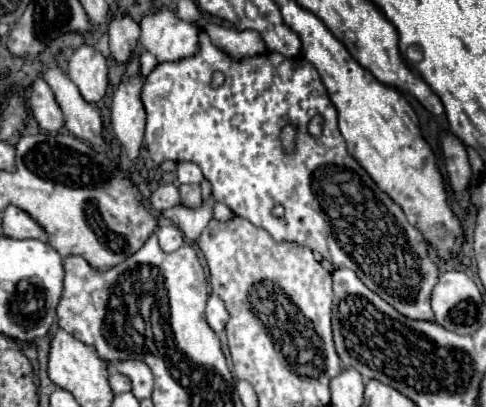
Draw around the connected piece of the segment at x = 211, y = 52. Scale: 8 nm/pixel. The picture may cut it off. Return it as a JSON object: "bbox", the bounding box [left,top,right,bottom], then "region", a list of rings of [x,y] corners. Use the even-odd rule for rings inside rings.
{"bbox":[142,30,440,320],"region":[[[200,30],[198,32],[198,52],[188,56],[188,58],[182,58],[182,60],[176,60],[176,62],[162,62],[158,64],[146,78],[146,84],[142,88],[142,102],[144,102],[144,108],[146,108],[146,136],[144,136],[144,142],[148,146],[148,152],[150,152],[150,158],[156,162],[156,164],[162,164],[164,160],[174,160],[174,162],[194,162],[202,168],[202,174],[204,178],[212,184],[212,198],[216,202],[224,202],[236,216],[240,218],[246,218],[250,220],[254,226],[260,226],[264,230],[270,232],[270,236],[274,236],[274,240],[282,242],[282,240],[292,240],[292,242],[298,242],[298,244],[306,244],[308,248],[312,250],[318,250],[326,260],[330,260],[334,266],[342,266],[342,268],[350,268],[356,272],[356,276],[370,288],[374,290],[382,300],[386,300],[392,308],[396,308],[402,316],[410,318],[410,320],[434,320],[434,312],[430,308],[430,296],[432,296],[432,290],[440,278],[440,270],[436,266],[436,262],[430,258],[430,252],[428,252],[428,242],[426,238],[422,236],[422,232],[418,228],[414,228],[402,208],[386,194],[382,192],[374,180],[366,174],[366,170],[348,154],[346,150],[346,142],[342,140],[342,134],[338,130],[338,118],[336,118],[336,112],[334,112],[334,104],[330,102],[328,98],[328,92],[316,72],[316,68],[306,62],[302,56],[298,58],[286,58],[278,52],[264,52],[264,54],[258,54],[258,56],[248,56],[248,58],[242,58],[242,60],[236,60],[232,56],[228,56],[226,52],[222,52],[218,46],[212,44],[210,36]],[[214,72],[222,72],[224,74],[224,84],[214,88],[212,86],[212,74]],[[314,114],[320,114],[324,118],[324,132],[320,138],[312,138],[308,134],[308,122]],[[286,124],[294,124],[298,128],[296,132],[296,146],[292,152],[284,152],[282,148],[282,140],[280,140],[280,132],[282,132],[282,126]],[[276,204],[282,204],[284,206],[284,216],[274,216],[272,210]]]}

